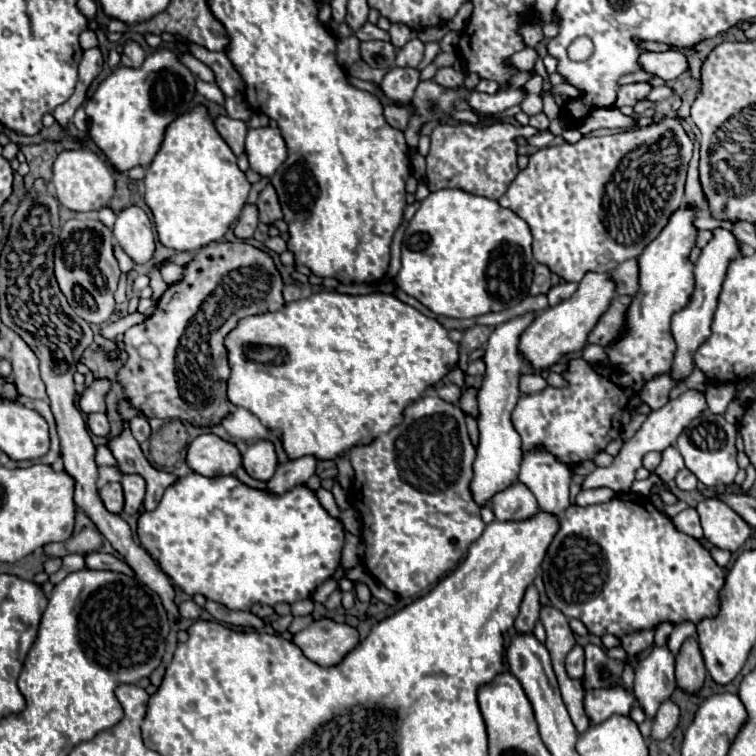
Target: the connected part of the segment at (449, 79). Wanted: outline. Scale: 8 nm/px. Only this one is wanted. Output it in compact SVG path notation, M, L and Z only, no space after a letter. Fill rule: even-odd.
M438 68L436 74L434 74L434 80L440 82L442 86L456 88L456 86L462 86L462 82L464 82L464 74L456 72L454 68Z

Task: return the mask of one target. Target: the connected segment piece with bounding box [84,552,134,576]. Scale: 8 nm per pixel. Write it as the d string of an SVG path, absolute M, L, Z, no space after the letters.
M90 552L84 556L84 562L90 570L112 570L112 572L122 572L122 574L128 574L128 576L134 576L132 568L124 562L124 560L118 560L116 556L112 554L104 554L104 552Z

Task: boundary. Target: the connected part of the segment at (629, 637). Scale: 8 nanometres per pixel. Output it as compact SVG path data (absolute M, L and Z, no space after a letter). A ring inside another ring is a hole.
M638 630L638 632L632 632L632 634L626 634L622 636L622 648L632 656L632 654L638 654L646 648L650 648L654 642L654 630Z

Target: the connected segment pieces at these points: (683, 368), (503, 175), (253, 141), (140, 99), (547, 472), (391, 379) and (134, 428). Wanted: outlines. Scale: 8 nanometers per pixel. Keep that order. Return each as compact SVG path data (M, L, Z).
M714 228L710 242L702 248L700 258L694 264L696 288L690 296L690 302L680 312L676 312L672 316L672 336L674 336L676 346L678 346L676 354L674 354L672 374L676 374L676 378L680 378L680 380L684 380L692 372L692 368L694 368L692 354L710 334L710 324L712 324L712 316L714 316L714 310L716 310L716 302L718 302L718 294L720 294L720 288L722 288L726 270L728 270L730 262L736 260L738 256L742 256L742 250L740 250L740 244L734 238L734 234L726 228Z
M466 122L460 126L437 126L430 135L430 152L426 156L429 190L458 188L476 196L498 200L520 172L516 166L516 138L529 138L540 132L530 125L514 126L508 122L492 122L490 126L474 126Z
M250 128L246 136L246 154L250 168L260 176L272 176L288 158L284 138L278 128Z
M158 48L146 56L140 68L120 64L100 82L94 96L84 104L84 110L90 116L90 138L122 172L128 172L138 164L148 166L164 140L168 124L192 108L196 80L198 78L180 62L180 56L166 48Z
M536 446L534 450L524 452L518 478L532 490L540 510L562 514L570 506L568 486L572 468L560 462L544 446Z
M336 290L316 292L310 298L288 302L284 310L240 318L236 328L230 330L230 334L226 334L224 346L226 346L228 364L230 364L228 400L236 406L250 410L266 428L270 428L270 430L280 428L284 432L284 450L290 458L300 458L304 454L316 454L316 458L320 458L320 460L338 458L344 452L348 452L352 446L368 444L378 434L390 432L400 422L400 414L404 412L404 406L412 404L420 394L424 394L424 390L428 386L434 386L438 380L442 380L442 376L446 376L448 370L458 362L458 344L448 338L448 330L440 322L424 316L416 308L412 308L412 306L404 304L402 300L398 300L396 296L384 294L384 292L374 292L374 294L366 294L366 296L350 296L350 294L340 294Z
M136 416L130 420L130 432L138 442L144 442L150 436L150 424L144 416Z

